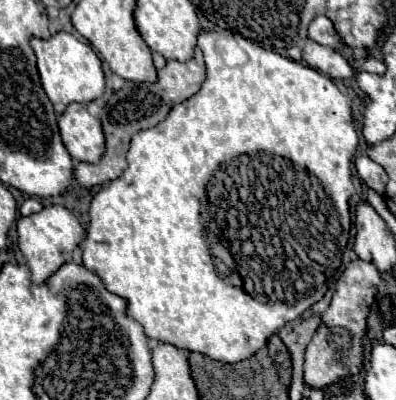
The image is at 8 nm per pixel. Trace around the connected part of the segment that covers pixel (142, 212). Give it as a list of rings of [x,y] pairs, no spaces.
[[[229,30],[199,32],[197,46],[201,48],[207,64],[207,78],[201,90],[187,102],[175,106],[163,122],[149,130],[141,130],[131,138],[127,170],[123,176],[105,184],[91,200],[91,228],[87,228],[83,244],[83,266],[95,272],[109,292],[127,300],[127,316],[143,326],[147,338],[233,364],[261,350],[267,340],[283,328],[283,324],[299,318],[329,290],[349,240],[349,198],[353,194],[351,158],[359,140],[353,128],[351,102],[329,76],[295,60],[283,58],[273,50],[265,50]]]

